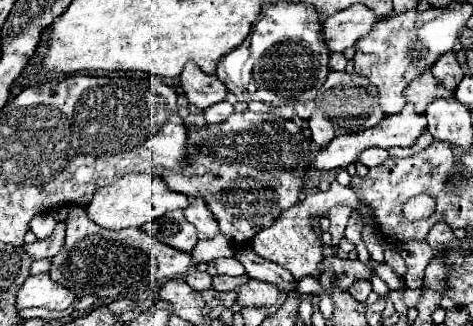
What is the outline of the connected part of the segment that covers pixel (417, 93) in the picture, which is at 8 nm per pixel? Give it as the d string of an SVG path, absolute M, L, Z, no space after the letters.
M428 71L422 73L416 81L412 81L412 85L406 87L406 101L412 103L418 109L418 113L424 113L432 97L454 97L454 93L444 89Z

